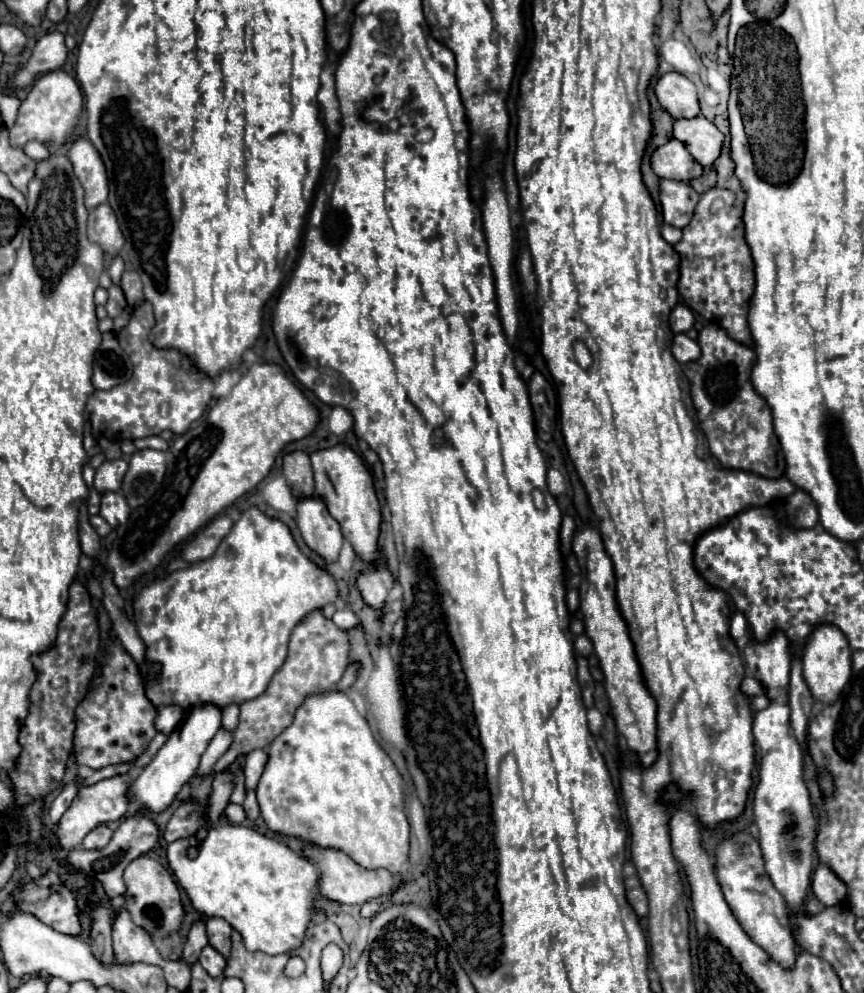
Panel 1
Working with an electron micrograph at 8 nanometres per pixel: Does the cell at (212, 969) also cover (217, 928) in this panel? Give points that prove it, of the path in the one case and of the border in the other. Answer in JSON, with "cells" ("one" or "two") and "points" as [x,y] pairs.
{"cells":"two","points":[[209,945],[212,945],[214,948],[216,948],[216,950],[218,950],[218,952],[221,952],[225,957],[227,957]]}

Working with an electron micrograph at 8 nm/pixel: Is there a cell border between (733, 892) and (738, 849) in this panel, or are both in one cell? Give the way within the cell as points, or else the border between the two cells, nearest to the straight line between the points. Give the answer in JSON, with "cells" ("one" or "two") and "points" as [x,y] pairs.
{"cells":"one","points":[[734,872]]}

